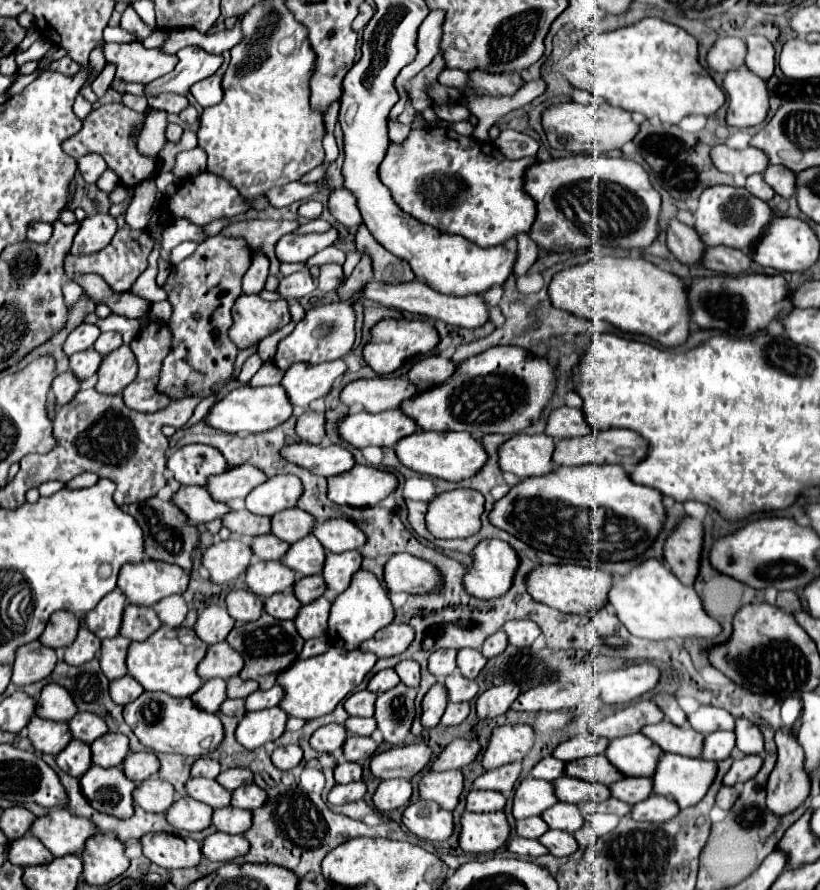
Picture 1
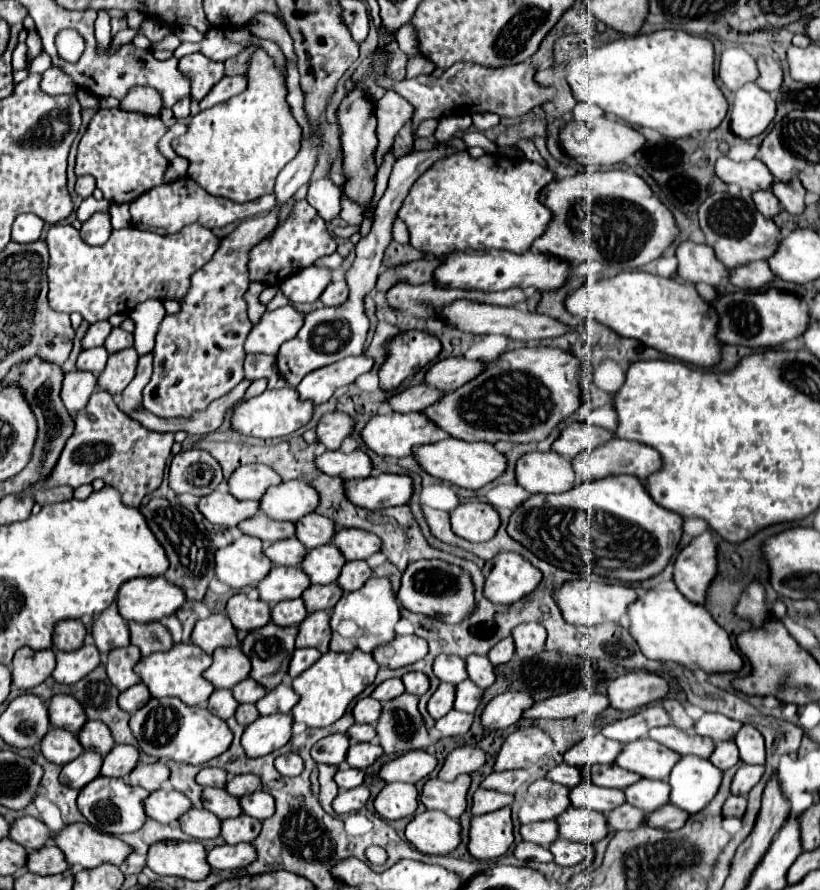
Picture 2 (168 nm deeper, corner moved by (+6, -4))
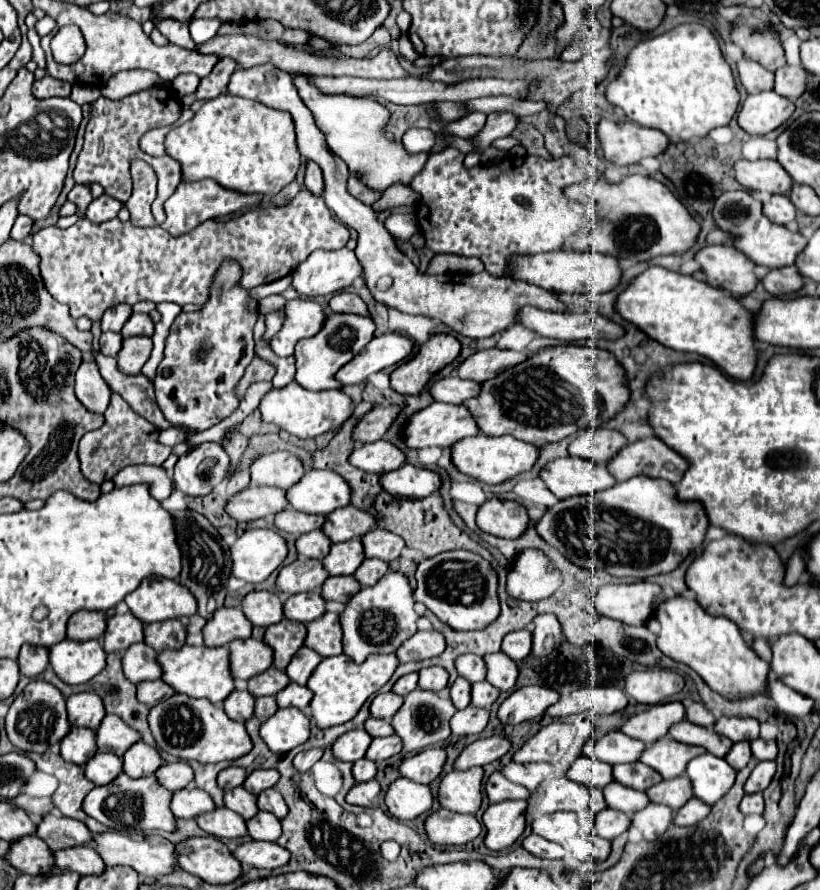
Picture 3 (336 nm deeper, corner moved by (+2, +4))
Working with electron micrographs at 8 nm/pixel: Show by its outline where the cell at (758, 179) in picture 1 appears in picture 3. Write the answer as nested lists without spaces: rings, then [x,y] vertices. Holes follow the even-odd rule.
[[[773,194],[767,202],[763,202],[763,212],[771,222],[783,226],[791,226],[797,216],[797,208],[785,194]]]

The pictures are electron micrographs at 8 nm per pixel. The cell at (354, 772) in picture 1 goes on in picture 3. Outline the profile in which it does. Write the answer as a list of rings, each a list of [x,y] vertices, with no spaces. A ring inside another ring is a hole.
[[[363,758],[363,760],[353,762],[353,778],[355,778],[355,782],[369,782],[369,780],[373,780],[375,772],[377,772],[377,766],[371,760]]]

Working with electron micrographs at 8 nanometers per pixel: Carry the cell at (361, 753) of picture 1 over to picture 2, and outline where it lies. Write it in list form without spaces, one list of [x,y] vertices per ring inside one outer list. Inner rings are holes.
[[[365,742],[365,744],[353,744],[347,754],[347,762],[353,768],[367,768],[371,766],[379,756],[383,756],[383,748],[377,742]]]

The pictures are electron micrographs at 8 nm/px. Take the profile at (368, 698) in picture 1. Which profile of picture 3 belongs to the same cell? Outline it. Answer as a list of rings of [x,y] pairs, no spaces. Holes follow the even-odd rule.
[[[393,692],[375,694],[369,710],[371,710],[373,718],[387,718],[389,720],[401,708],[401,704],[403,704],[403,696],[397,696]]]

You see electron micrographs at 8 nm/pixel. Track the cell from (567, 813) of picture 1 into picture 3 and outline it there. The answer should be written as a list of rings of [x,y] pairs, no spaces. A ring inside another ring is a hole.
[[[605,808],[603,812],[593,814],[593,824],[591,824],[593,832],[597,832],[601,838],[607,838],[607,840],[613,840],[615,836],[623,834],[629,826],[631,826],[631,818],[611,808]]]

